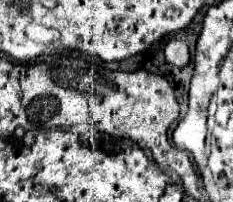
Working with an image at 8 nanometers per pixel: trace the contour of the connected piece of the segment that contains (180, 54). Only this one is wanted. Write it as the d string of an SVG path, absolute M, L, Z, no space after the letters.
M180 39L168 41L164 53L166 53L166 59L168 59L172 65L176 65L176 67L184 67L184 65L190 63L190 49L188 49L188 45L186 45L184 41L180 41Z

